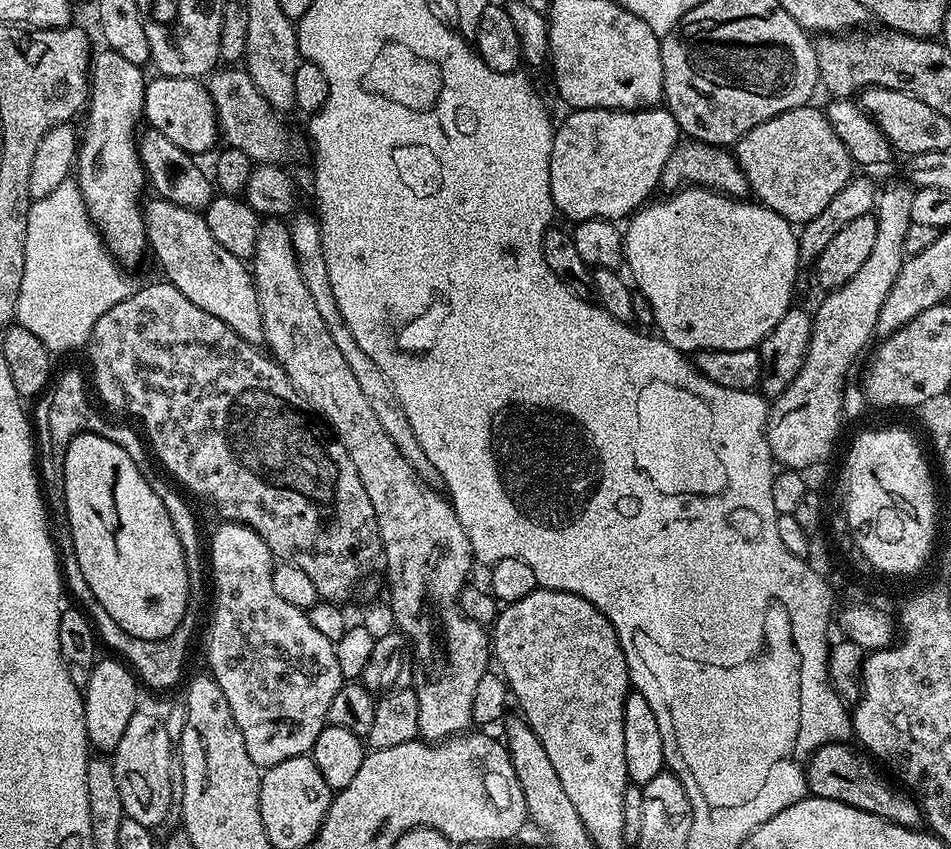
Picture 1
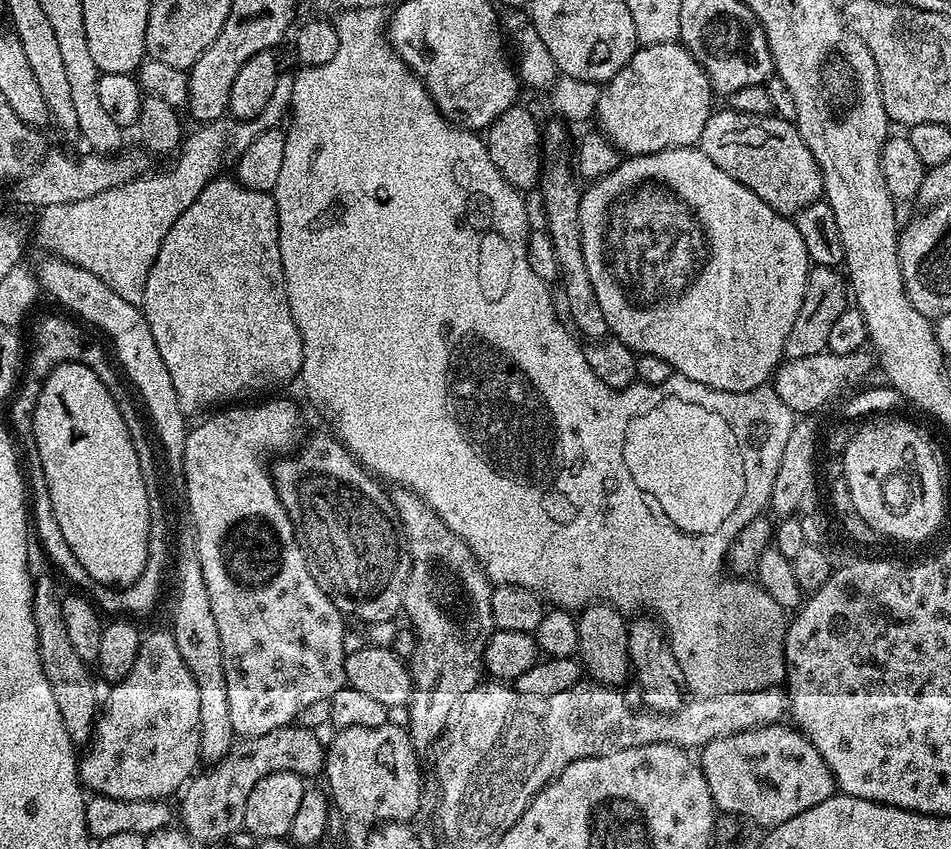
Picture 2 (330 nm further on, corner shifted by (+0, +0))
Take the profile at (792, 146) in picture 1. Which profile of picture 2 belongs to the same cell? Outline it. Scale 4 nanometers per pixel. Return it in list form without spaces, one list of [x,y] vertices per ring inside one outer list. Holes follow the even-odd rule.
[[[731,110],[723,111],[713,111],[712,117],[706,122],[706,130],[702,130],[702,138],[698,145],[700,151],[706,154],[706,158],[710,158],[710,162],[714,162],[714,166],[718,166],[723,172],[730,174],[730,178],[742,182],[742,186],[746,186],[746,190],[758,194],[758,198],[762,198],[762,202],[766,202],[766,206],[770,206],[781,216],[795,217],[796,213],[823,197],[824,179],[820,173],[820,167],[814,154],[810,154],[806,142],[802,142],[795,123],[776,114],[751,116]]]

